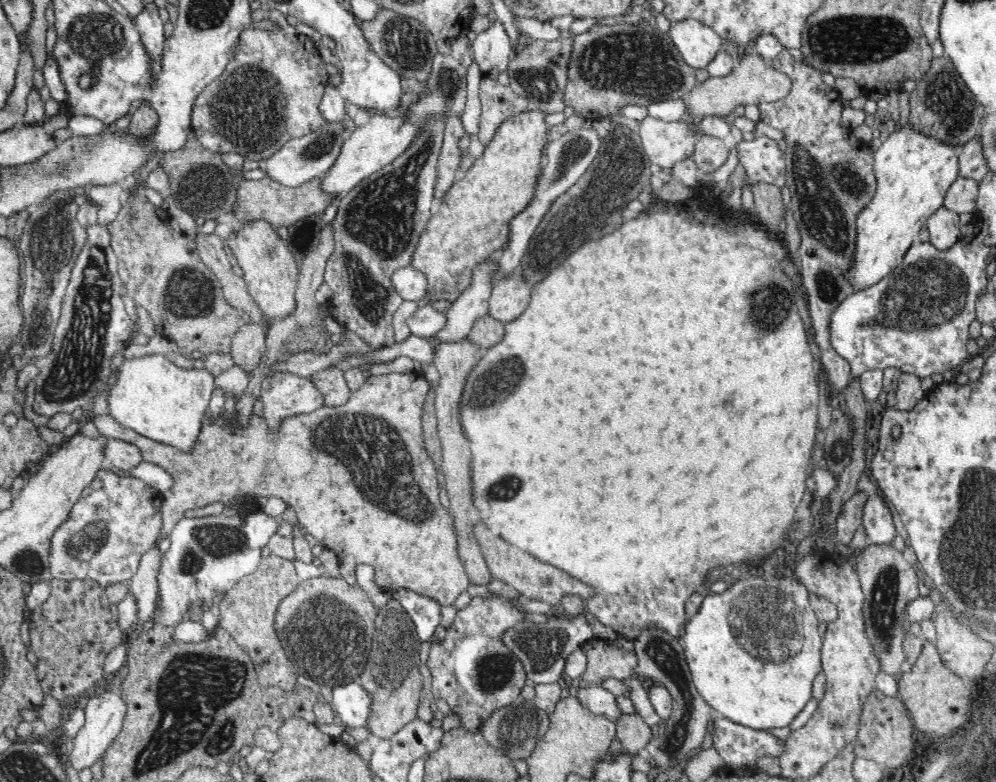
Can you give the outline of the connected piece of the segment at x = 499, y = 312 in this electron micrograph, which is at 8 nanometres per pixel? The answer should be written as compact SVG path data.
M519 269L513 275L498 280L490 293L487 314L504 325L518 318L529 305L532 286L522 278L523 274Z

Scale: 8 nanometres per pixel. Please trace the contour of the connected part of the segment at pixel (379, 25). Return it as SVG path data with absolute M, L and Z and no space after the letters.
M382 7L382 10L379 10L372 20L361 21L360 28L374 52L391 69L394 69L402 78L415 78L425 82L438 48L436 47L437 39L422 22Z

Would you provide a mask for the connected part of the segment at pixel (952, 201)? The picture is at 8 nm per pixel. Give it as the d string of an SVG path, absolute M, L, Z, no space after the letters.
M958 177L948 189L944 199L944 207L955 213L969 212L972 214L979 195L978 181L970 177Z

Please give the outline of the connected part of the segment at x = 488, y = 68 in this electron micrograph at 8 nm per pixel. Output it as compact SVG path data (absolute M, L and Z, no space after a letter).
M493 18L488 29L471 42L471 53L482 71L482 79L496 79L500 72L506 72L514 52L505 28Z

